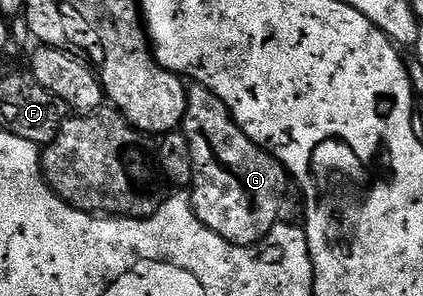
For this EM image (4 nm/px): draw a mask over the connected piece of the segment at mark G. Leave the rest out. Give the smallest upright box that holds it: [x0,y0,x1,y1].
[180,83,288,244]

